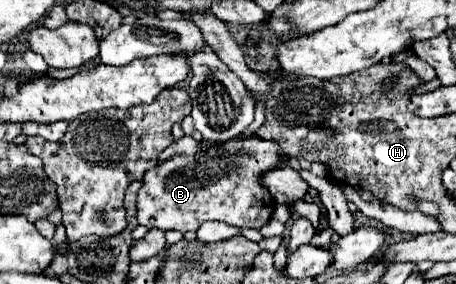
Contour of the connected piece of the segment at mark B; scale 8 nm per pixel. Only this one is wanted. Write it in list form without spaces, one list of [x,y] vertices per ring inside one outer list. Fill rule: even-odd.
[[[237,136],[223,144],[213,144],[207,148],[207,152],[183,156],[177,154],[163,162],[161,166],[151,168],[145,178],[143,186],[137,196],[137,220],[139,224],[147,228],[159,228],[159,230],[179,230],[189,232],[197,230],[207,220],[225,222],[237,228],[261,228],[275,212],[275,202],[267,190],[267,186],[261,182],[261,174],[267,174],[269,170],[283,166],[285,154],[279,150],[279,144],[273,140],[263,140],[259,136]]]

